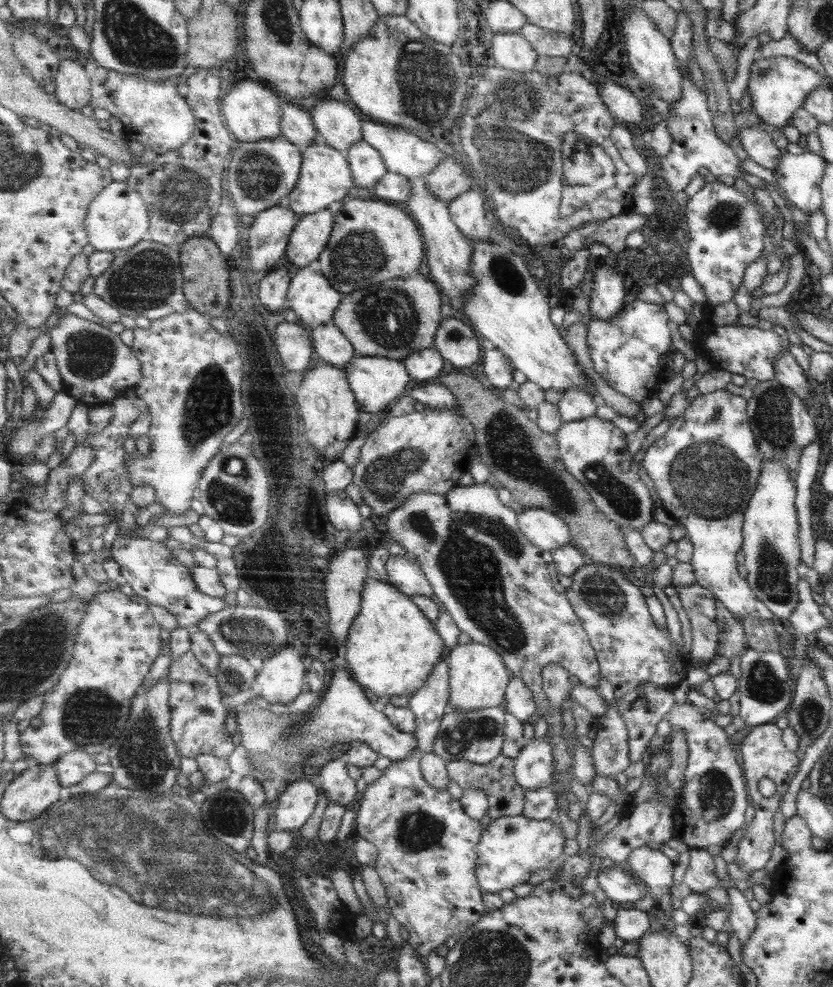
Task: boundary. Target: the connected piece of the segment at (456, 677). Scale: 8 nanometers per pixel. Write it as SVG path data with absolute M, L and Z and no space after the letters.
M478 642L457 645L448 656L450 666L450 710L479 710L503 706L512 677L502 656L490 646Z

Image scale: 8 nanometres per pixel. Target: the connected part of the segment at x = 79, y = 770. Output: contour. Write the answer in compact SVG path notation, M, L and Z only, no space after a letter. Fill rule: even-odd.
M86 750L68 752L59 758L53 766L58 770L59 780L65 790L69 786L79 784L85 776L92 774L97 768L94 756Z

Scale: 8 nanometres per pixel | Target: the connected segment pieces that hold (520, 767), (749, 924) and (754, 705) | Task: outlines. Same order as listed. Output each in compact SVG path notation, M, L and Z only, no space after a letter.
M531 739L516 758L517 782L526 790L551 786L555 775L554 748L547 739Z
M736 887L726 888L729 909L727 922L733 931L737 940L742 944L749 938L756 925L756 916L747 905L748 900L742 894L742 891Z
M746 648L739 657L739 670L741 674L737 681L739 691L738 715L745 725L757 726L767 723L774 723L783 714L790 703L794 681L789 676L788 666L779 651L761 651Z

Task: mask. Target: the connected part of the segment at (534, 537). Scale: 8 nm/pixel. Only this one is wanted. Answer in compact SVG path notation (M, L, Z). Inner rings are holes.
M524 508L519 515L519 527L528 540L542 550L555 551L574 544L571 528L553 512L539 508Z

